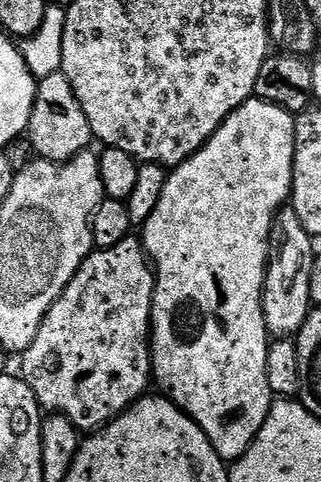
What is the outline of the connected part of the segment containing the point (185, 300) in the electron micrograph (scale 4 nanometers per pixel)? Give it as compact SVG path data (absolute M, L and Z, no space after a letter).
M250 100L225 118L225 122L204 143L204 145L177 167L174 167L165 179L160 192L160 200L144 223L141 243L146 255L150 258L154 271L154 290L152 312L150 314L151 329L151 374L160 390L169 400L175 403L185 414L192 418L203 434L213 445L218 459L225 462L237 461L245 454L246 448L257 437L262 425L270 412L274 394L267 380L266 366L271 345L268 330L265 327L263 293L267 282L269 264L269 236L273 220L281 204L290 199L293 187L293 158L296 142L296 119L288 110L280 106L272 106L269 102Z

